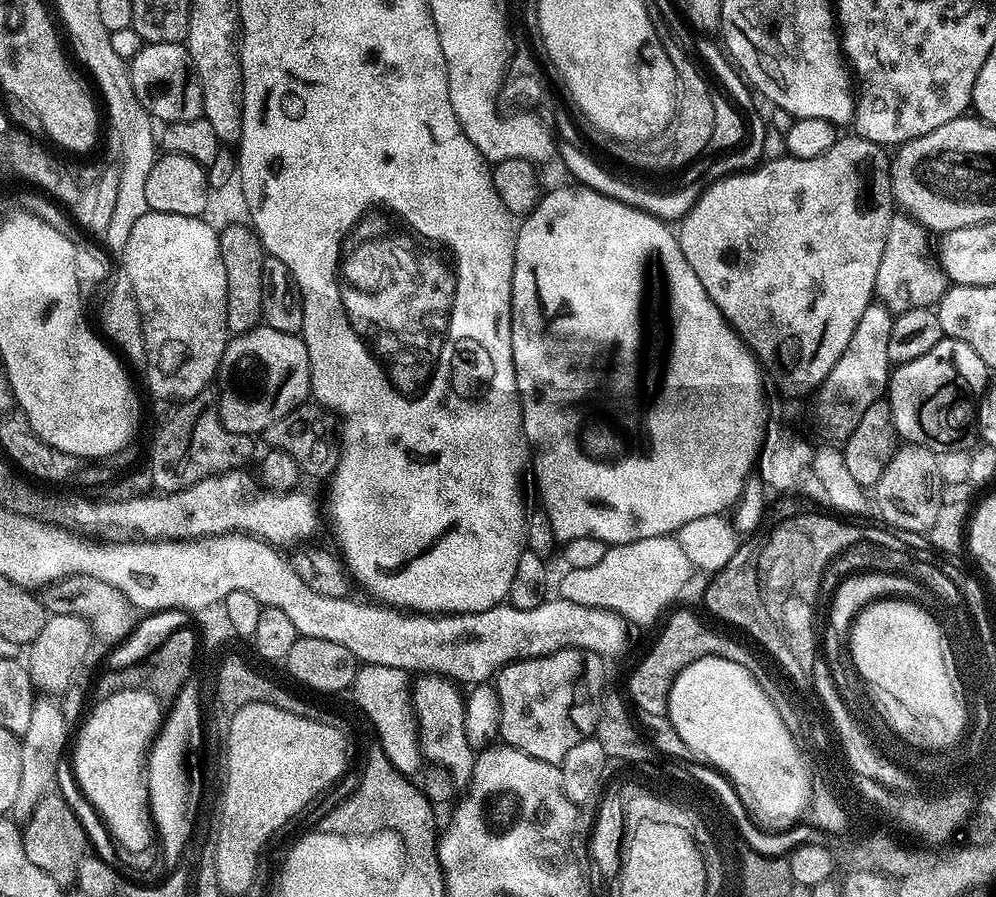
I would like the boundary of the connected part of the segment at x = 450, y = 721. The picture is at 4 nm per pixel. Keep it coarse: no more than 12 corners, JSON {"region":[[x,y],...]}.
{"region":[[445,677],[412,686],[423,757],[455,785],[473,776],[463,695]]}

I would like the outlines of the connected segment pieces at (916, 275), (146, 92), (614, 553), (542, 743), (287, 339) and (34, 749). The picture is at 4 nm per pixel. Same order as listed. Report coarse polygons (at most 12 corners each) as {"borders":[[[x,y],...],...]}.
{"borders":[[[893,215],[875,299],[935,309],[950,287],[929,229]],[[145,44],[128,77],[153,121],[204,114],[187,47]],[[675,535],[568,568],[559,599],[652,624],[694,569]],[[605,657],[500,669],[499,739],[559,765],[600,720]],[[229,339],[214,381],[222,426],[263,434],[305,403],[303,339]],[[37,699],[21,736],[10,813],[27,823],[51,791],[68,736],[59,705]]]}

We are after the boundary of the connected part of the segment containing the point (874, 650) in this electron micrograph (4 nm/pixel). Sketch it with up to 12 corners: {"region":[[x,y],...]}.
{"region":[[879,599],[850,629],[855,674],[930,740],[960,732],[937,619]]}

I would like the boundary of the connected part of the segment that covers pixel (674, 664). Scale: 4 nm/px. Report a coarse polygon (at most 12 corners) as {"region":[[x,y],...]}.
{"region":[[676,612],[626,684],[645,717],[665,715],[686,666],[707,656],[763,677],[759,658]]}

